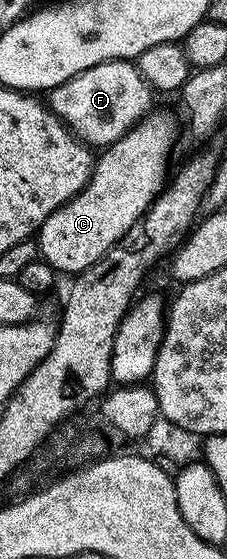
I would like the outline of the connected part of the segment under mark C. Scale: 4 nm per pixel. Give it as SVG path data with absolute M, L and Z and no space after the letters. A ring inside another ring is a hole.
M151 110L142 117L116 143L107 146L95 160L94 171L86 187L82 188L68 204L57 208L44 221L36 234L39 256L59 274L82 273L92 263L98 262L106 253L115 248L141 219L149 212L154 199L162 192L168 181L168 159L176 143L176 135L180 133L178 125L168 111Z

